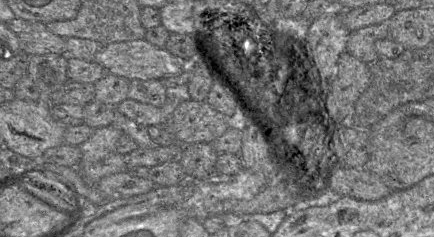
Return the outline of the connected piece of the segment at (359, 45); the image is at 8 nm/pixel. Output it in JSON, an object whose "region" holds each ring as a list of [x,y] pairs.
{"region":[[[387,23],[360,28],[350,33],[346,44],[346,52],[366,64],[372,63],[378,57],[374,48],[375,42],[389,37]]]}

